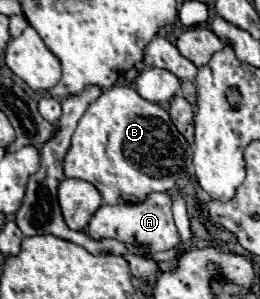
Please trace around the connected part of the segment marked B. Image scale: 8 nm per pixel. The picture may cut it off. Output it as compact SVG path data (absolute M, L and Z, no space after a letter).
M115 84L113 88L103 90L101 96L93 104L89 104L85 114L81 116L77 130L73 132L71 138L71 148L63 160L63 168L67 178L91 182L101 192L105 204L117 204L143 200L149 192L169 192L187 174L191 160L193 160L191 144L175 128L167 110L163 110L155 102L141 98L135 88Z

